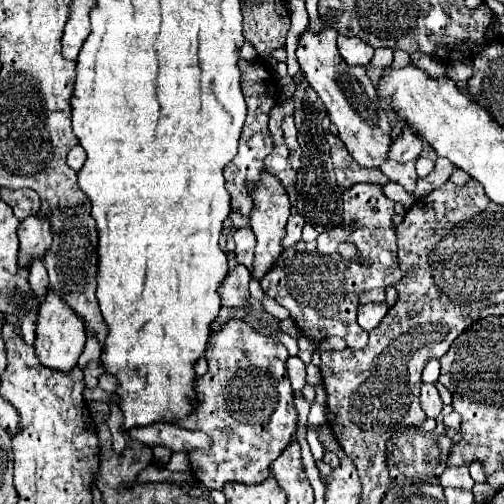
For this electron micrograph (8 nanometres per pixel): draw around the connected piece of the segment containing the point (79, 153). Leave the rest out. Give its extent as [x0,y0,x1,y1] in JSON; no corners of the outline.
[67,146,85,172]

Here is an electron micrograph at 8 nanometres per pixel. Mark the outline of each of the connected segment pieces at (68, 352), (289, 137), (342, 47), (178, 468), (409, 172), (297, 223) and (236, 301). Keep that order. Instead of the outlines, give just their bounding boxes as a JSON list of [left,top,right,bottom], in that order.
[[35,296,85,372],[281,116,299,170],[337,36,373,66],[165,452,189,472],[379,160,417,194],[283,214,305,248],[219,264,251,308]]

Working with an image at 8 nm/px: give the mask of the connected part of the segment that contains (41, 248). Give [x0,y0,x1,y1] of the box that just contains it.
[19,216,51,266]

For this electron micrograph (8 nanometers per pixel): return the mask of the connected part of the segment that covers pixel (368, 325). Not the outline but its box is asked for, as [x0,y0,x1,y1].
[357,304,387,330]

